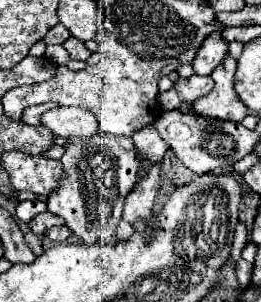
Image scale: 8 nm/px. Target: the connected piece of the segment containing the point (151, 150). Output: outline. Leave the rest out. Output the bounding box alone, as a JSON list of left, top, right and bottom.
[132,125,168,183]

